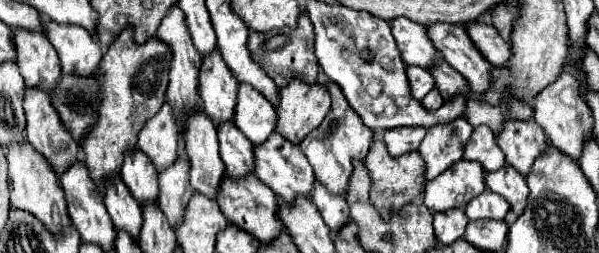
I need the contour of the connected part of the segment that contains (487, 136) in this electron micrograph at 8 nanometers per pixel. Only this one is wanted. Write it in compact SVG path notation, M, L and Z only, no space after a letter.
M488 126L474 128L464 148L464 160L480 162L486 172L494 172L504 166L504 152L496 144L496 136Z

